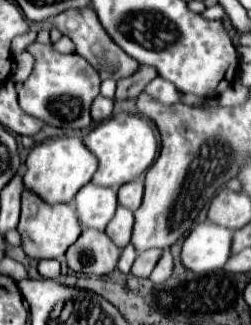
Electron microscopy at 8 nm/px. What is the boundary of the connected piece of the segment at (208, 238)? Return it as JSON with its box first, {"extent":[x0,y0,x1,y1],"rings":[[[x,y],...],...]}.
{"extent":[180,222,232,274],"rings":[[[202,222],[192,228],[182,244],[180,260],[190,272],[206,274],[220,270],[230,258],[232,230]]]}

